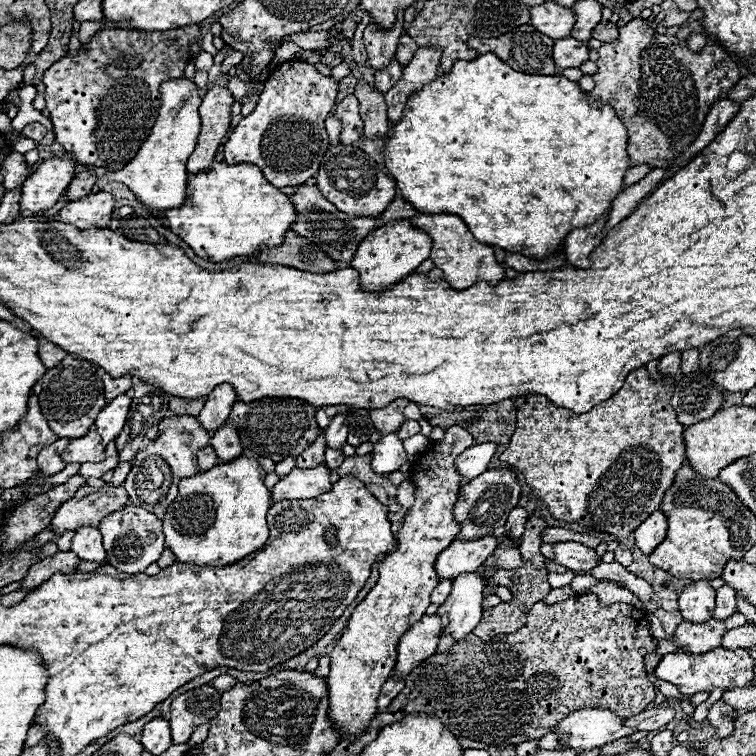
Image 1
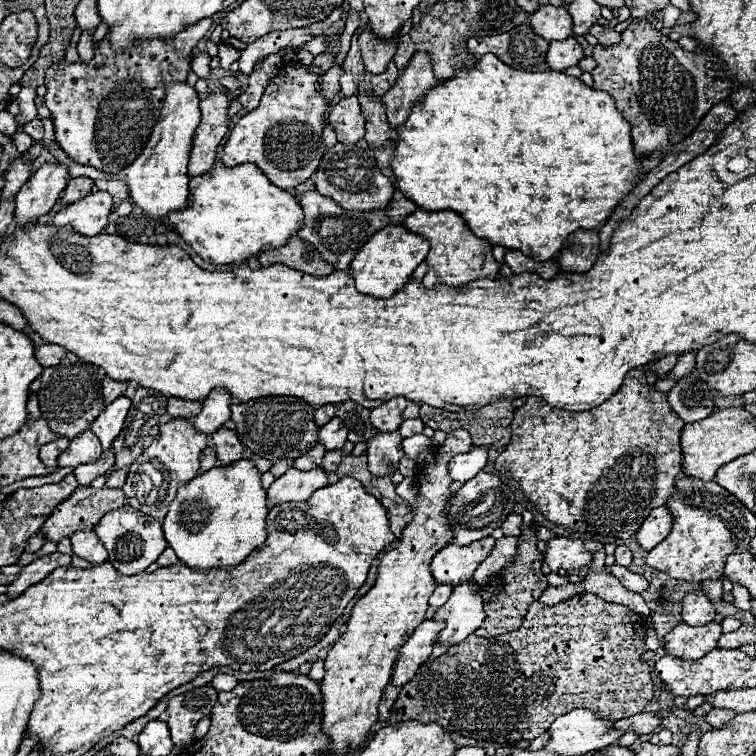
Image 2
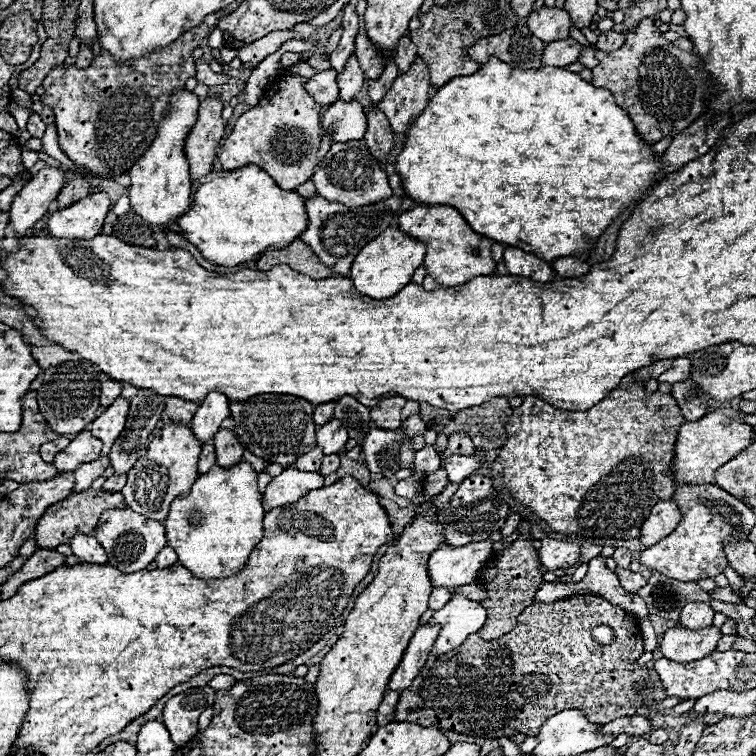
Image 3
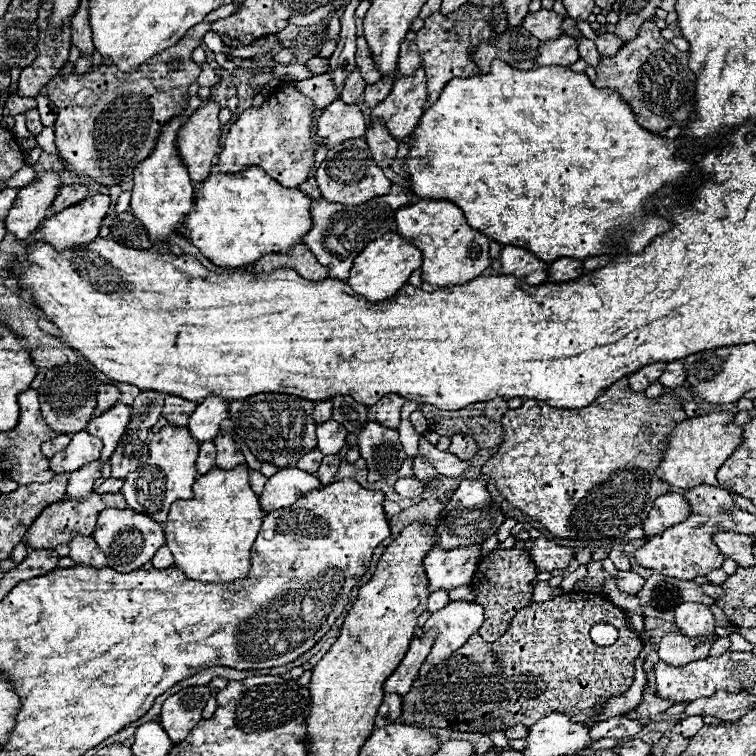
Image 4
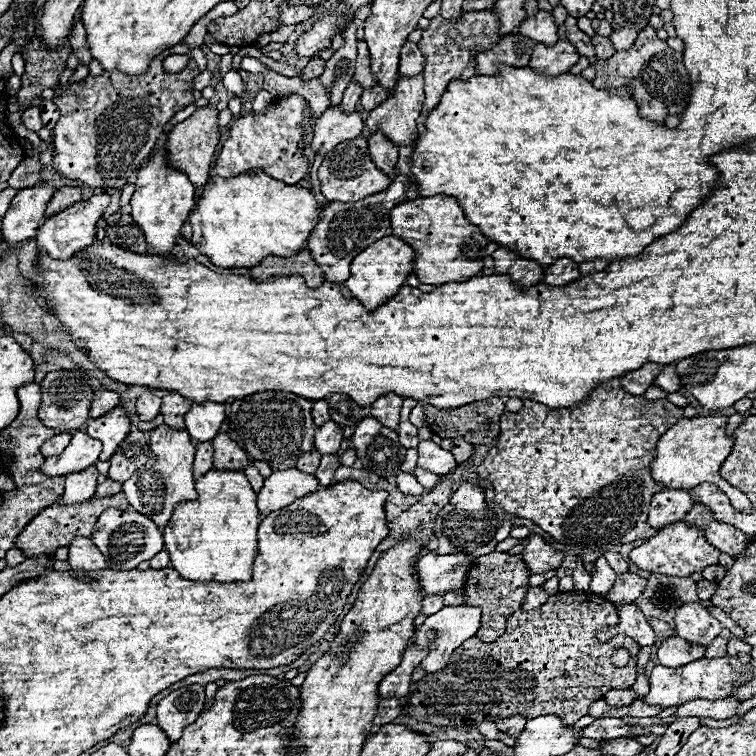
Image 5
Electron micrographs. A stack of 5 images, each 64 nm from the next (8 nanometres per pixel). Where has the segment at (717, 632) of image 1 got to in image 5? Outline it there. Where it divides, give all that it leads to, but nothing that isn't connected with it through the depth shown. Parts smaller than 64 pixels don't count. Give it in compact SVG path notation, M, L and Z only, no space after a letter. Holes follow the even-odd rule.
M668 636L662 640L658 648L658 662L668 668L678 668L702 658L704 652L706 652L704 646L686 642L684 638L678 638L678 636Z

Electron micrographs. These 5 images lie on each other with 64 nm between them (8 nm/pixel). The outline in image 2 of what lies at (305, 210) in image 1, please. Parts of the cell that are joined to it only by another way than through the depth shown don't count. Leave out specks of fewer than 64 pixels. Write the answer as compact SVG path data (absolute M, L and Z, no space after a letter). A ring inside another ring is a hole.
M306 190L296 198L304 212L304 226L298 230L298 236L314 244L314 248L322 254L322 258L326 258L326 262L330 262L336 270L348 270L354 254L362 248L362 244L372 234L388 226L386 208L370 210L370 212L352 212L352 210L348 212L348 210L342 210L338 204L334 204L330 198L318 194L316 190Z

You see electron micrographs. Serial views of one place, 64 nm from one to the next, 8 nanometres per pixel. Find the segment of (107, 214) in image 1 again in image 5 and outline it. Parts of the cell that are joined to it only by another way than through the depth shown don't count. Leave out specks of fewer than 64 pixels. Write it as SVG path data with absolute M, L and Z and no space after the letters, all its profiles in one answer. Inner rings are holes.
M107 193L94 194L92 198L88 200L82 200L82 202L76 202L74 206L50 216L48 220L42 222L38 234L36 234L36 242L38 242L38 248L44 250L46 254L50 254L52 258L70 258L72 254L76 254L78 250L90 246L96 238L96 224L98 220L102 218L102 212L108 208L110 204L111 196Z

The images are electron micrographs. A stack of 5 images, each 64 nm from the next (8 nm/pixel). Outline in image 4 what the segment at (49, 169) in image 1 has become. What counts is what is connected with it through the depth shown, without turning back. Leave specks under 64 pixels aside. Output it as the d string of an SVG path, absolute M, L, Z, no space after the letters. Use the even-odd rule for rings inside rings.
M42 172L32 184L20 188L8 216L6 230L18 240L26 240L36 226L44 220L48 206L54 202L60 190L58 172Z

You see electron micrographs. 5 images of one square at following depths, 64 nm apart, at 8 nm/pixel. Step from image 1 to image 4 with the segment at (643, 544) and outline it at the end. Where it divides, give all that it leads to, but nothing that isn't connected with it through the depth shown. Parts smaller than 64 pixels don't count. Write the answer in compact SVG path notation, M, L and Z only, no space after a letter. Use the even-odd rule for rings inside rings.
M670 492L670 494L664 494L660 496L654 504L652 504L652 510L644 522L644 534L646 534L646 540L654 538L656 534L668 530L670 526L674 524L680 524L688 518L688 502L684 500L682 494L678 492Z

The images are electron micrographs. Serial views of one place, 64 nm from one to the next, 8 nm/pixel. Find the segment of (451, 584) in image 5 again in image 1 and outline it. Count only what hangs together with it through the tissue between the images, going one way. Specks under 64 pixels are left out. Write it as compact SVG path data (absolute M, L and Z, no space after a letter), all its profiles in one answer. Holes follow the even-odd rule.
M494 534L470 542L454 540L436 558L436 572L442 580L456 578L458 574L464 572L476 572L486 562L486 558L496 550L496 546L498 546L498 538Z

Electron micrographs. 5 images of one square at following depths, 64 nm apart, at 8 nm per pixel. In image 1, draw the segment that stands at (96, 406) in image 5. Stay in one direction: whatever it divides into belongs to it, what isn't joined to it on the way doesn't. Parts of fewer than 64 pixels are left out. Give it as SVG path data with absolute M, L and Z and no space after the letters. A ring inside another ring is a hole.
M106 373L102 376L102 382L104 382L106 400L114 400L118 394L124 394L128 388L132 388L132 380L128 374L122 378L112 378L110 374Z

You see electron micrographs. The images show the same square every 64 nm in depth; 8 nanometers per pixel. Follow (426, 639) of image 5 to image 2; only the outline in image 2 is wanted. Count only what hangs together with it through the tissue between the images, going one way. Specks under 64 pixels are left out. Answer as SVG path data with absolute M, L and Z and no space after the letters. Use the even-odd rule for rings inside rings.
M472 578L462 584L456 584L448 602L440 606L434 614L434 620L446 622L438 642L442 640L446 646L454 646L462 642L466 636L478 630L484 618L486 614L484 614L484 604L480 596L480 586Z

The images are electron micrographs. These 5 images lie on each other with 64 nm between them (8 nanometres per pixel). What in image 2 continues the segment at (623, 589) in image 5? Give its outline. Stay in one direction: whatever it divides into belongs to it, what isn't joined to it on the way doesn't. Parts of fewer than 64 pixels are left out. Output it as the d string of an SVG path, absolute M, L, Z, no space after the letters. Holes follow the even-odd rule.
M612 564L612 566L606 566L606 570L614 576L614 578L618 578L630 592L643 593L649 586L648 581L640 575L634 574L634 572L630 572L628 568L624 568L624 566L620 566L620 564Z

